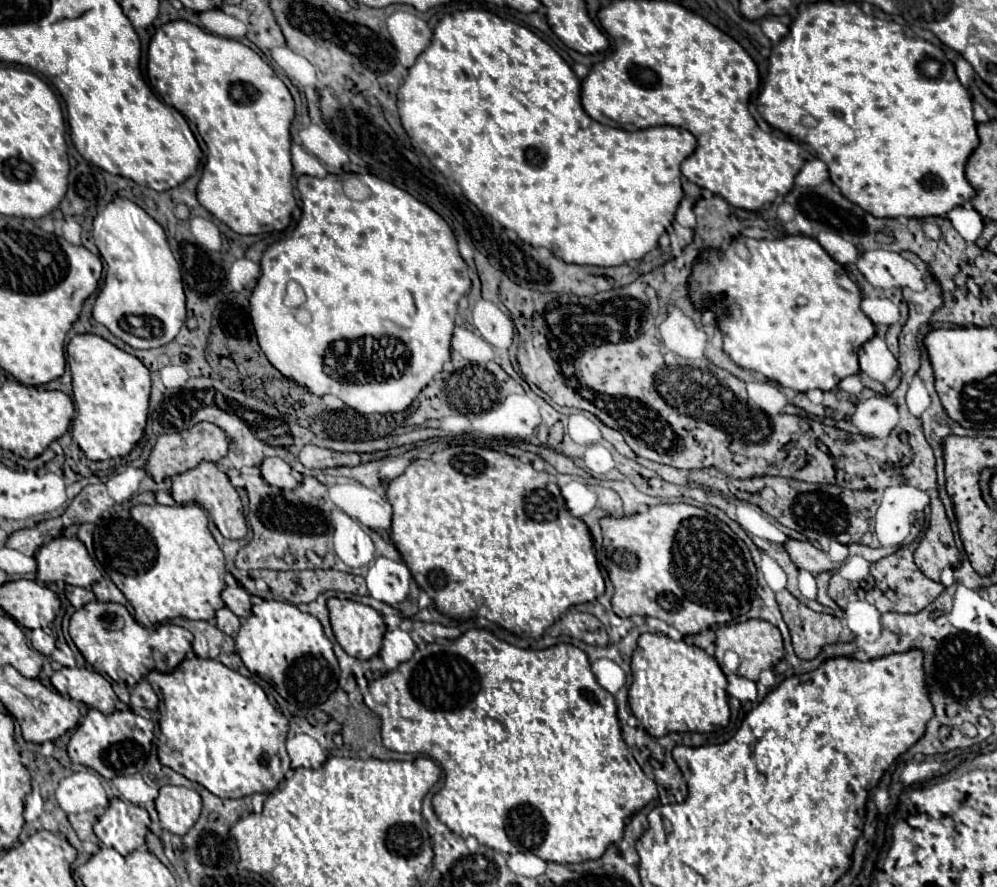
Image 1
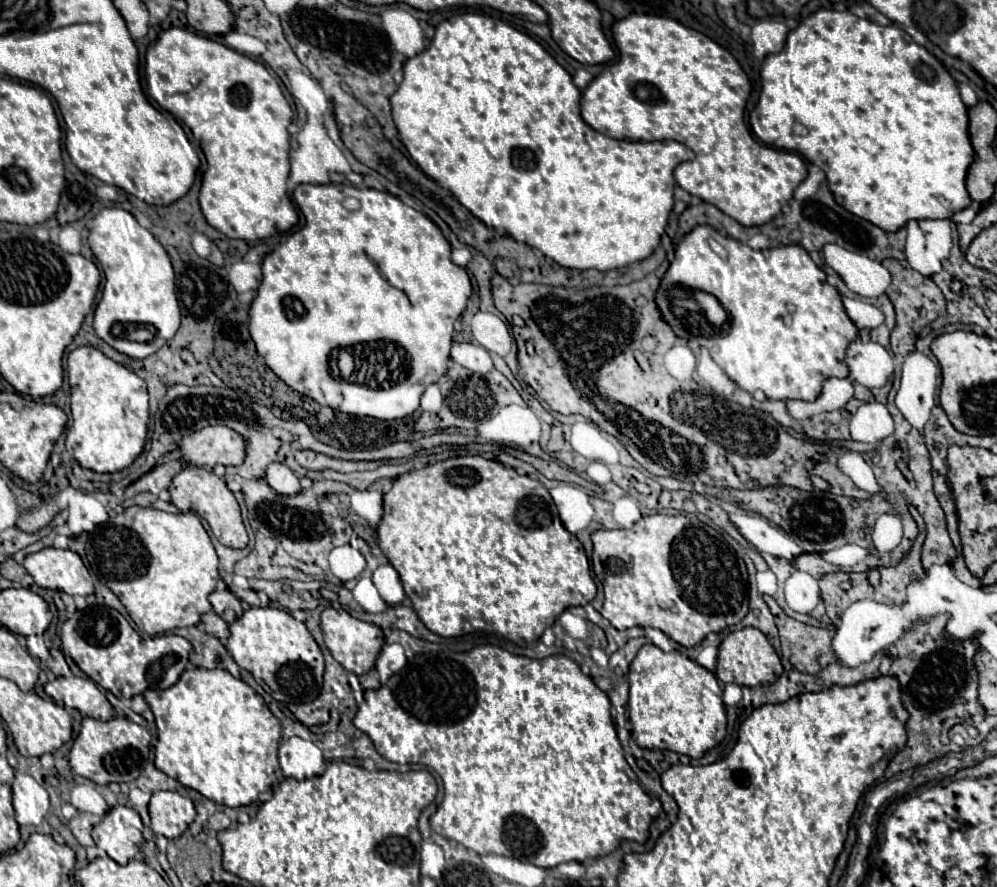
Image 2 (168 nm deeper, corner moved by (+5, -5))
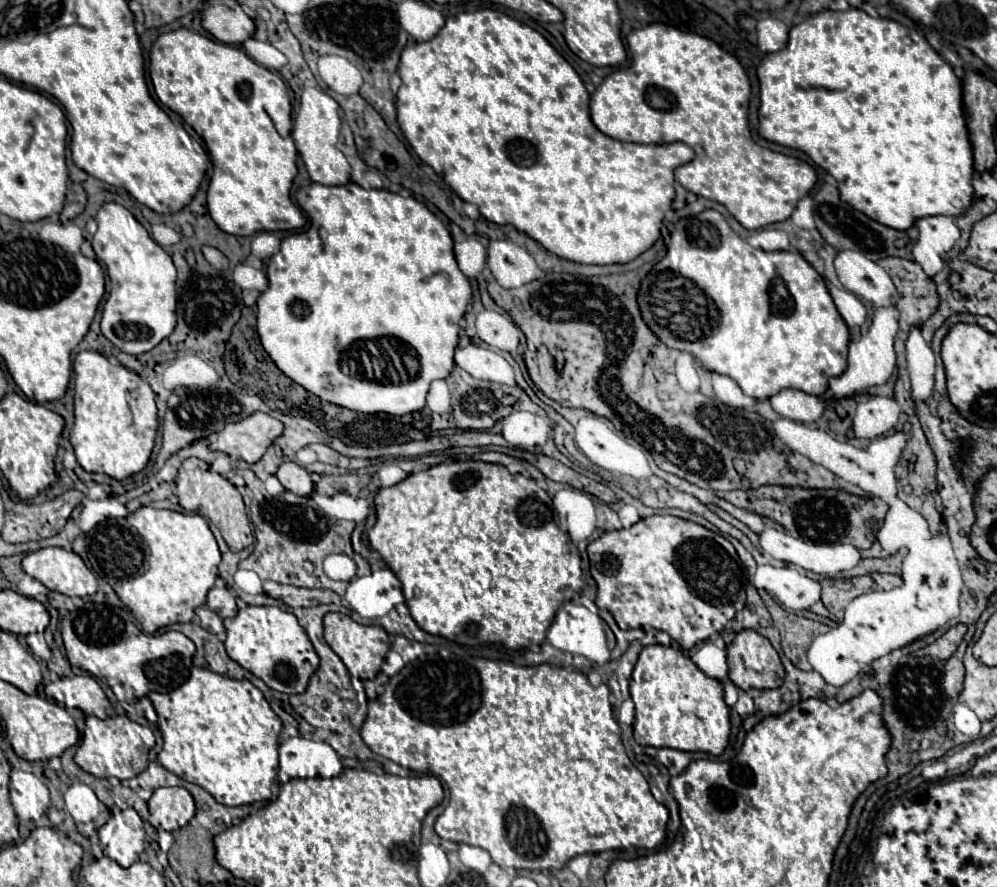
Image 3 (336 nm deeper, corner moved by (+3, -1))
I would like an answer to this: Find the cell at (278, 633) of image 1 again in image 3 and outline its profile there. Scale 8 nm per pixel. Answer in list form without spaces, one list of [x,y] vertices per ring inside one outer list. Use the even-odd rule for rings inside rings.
[[[246,606],[234,618],[224,620],[228,638],[226,652],[242,668],[262,678],[270,688],[286,694],[302,694],[310,676],[318,670],[320,658],[292,612],[274,606]]]

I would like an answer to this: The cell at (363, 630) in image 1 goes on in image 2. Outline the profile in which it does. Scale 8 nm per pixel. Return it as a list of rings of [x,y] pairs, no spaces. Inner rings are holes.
[[[326,608],[322,612],[322,624],[320,626],[322,626],[322,632],[324,632],[326,648],[330,650],[334,660],[340,662],[348,672],[362,676],[362,674],[366,674],[368,670],[374,668],[376,656],[378,656],[380,648],[384,646],[384,632],[378,626],[356,620],[346,610],[334,610],[334,608]]]

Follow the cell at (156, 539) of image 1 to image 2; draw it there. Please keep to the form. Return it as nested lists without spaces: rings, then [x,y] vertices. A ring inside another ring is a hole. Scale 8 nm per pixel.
[[[130,506],[114,520],[100,524],[94,532],[90,532],[86,542],[86,558],[94,574],[120,598],[134,624],[146,634],[154,636],[172,628],[196,626],[200,616],[212,610],[208,594],[216,590],[218,556],[200,518],[192,512],[168,514],[154,508]]]

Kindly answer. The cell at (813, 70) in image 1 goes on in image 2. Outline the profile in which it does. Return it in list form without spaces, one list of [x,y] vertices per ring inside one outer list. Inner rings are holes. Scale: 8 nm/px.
[[[818,10],[810,14],[806,20],[800,22],[798,28],[794,28],[788,34],[786,46],[778,54],[766,56],[762,68],[762,90],[760,100],[754,112],[750,114],[750,126],[752,132],[764,142],[774,148],[792,150],[802,154],[808,162],[816,164],[820,170],[824,170],[828,178],[828,188],[832,190],[836,202],[846,208],[848,212],[876,224],[878,228],[886,232],[896,232],[906,226],[908,220],[914,218],[950,218],[954,212],[964,210],[970,206],[972,198],[966,190],[966,172],[974,160],[974,150],[968,138],[968,108],[962,102],[958,94],[956,80],[948,74],[948,70],[942,66],[938,58],[934,58],[924,46],[918,46],[916,42],[906,40],[904,32],[894,26],[880,26],[870,20],[858,18],[852,12],[834,12],[834,10]]]

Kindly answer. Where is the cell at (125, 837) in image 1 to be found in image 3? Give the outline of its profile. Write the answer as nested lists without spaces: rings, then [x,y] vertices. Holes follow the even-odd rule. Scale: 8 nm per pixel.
[[[134,808],[114,812],[110,820],[98,828],[98,834],[104,854],[124,868],[134,864],[144,850],[146,832]]]

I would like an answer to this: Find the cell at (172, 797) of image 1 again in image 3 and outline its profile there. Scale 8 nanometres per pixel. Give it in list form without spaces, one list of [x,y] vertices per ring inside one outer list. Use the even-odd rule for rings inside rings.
[[[158,788],[148,800],[148,822],[156,830],[174,832],[190,822],[194,816],[194,800],[186,788]]]

